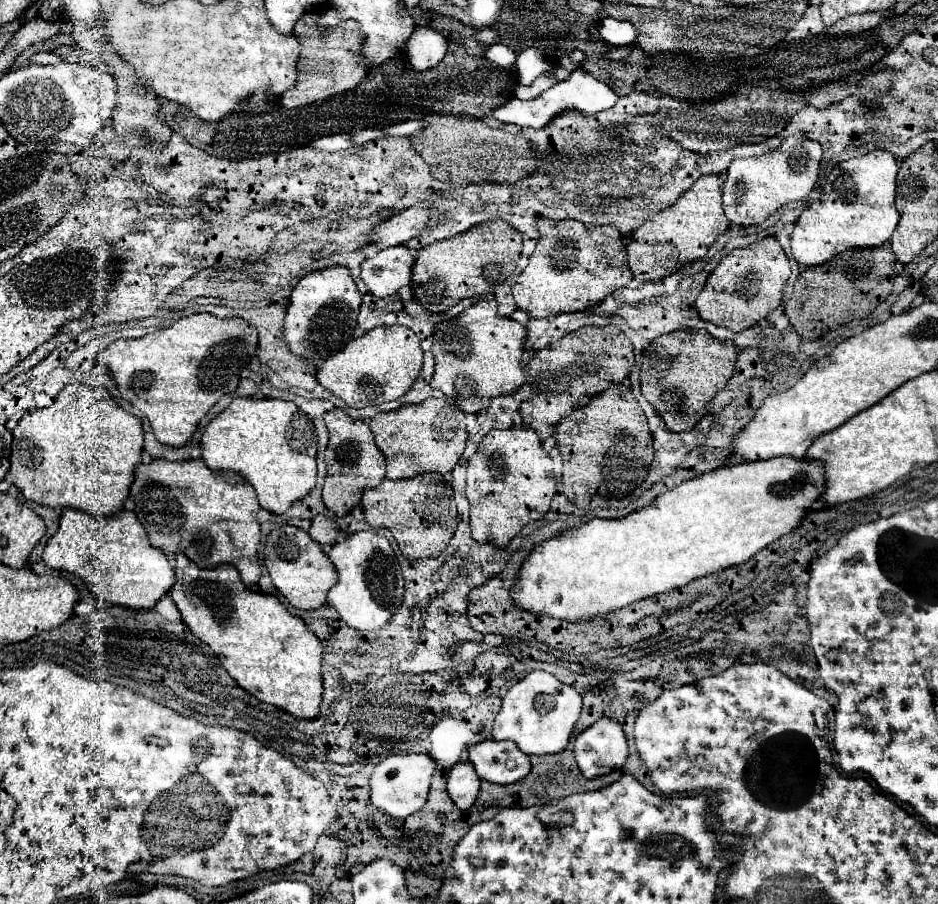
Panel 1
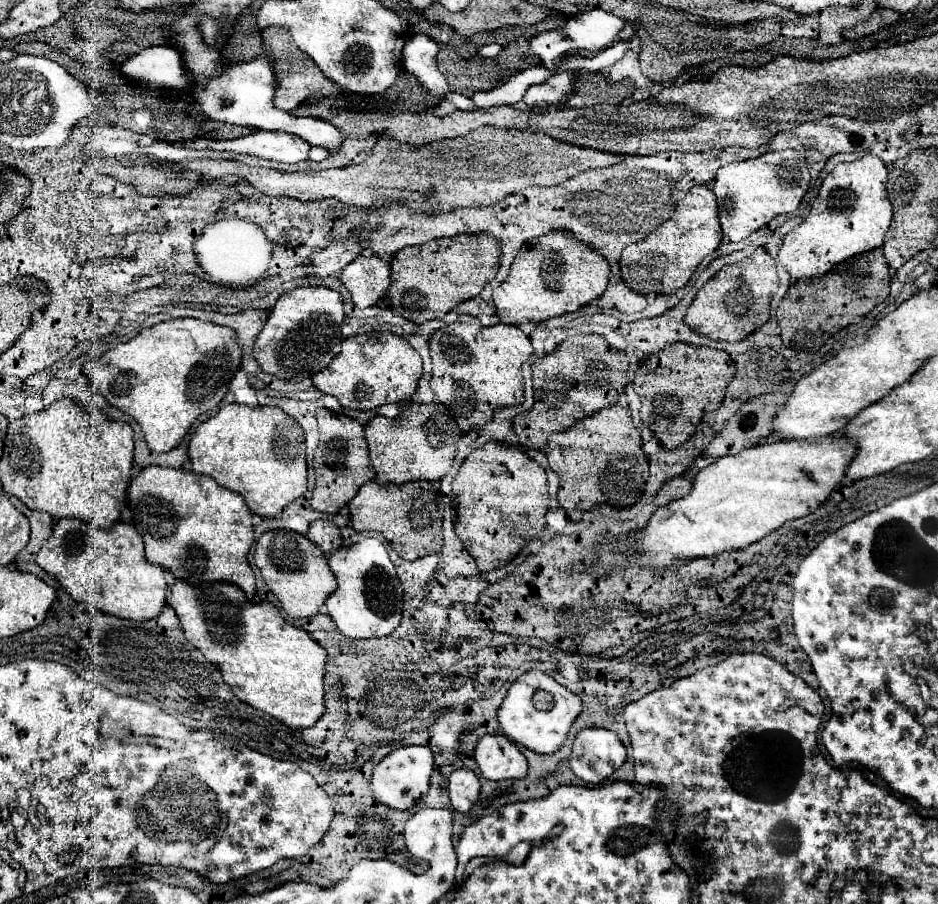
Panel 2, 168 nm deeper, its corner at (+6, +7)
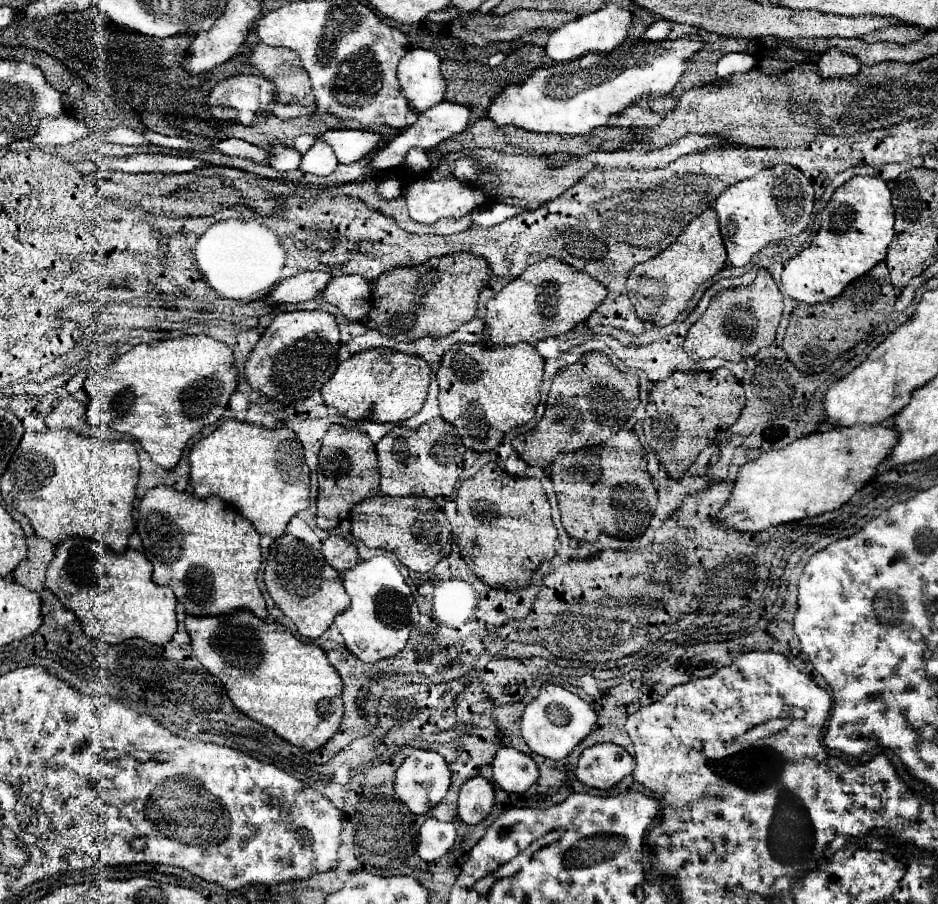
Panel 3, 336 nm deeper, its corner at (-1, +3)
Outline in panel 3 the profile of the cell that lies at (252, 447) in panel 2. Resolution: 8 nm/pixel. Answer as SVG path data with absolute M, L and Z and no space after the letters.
M224 420L210 436L198 440L190 450L190 482L194 496L204 500L208 496L220 496L224 502L234 506L258 534L280 538L294 514L308 508L310 502L310 472L302 456L302 444L290 428L266 430L256 424L238 420Z

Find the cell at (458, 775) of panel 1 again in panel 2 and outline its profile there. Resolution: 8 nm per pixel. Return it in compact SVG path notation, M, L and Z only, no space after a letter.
M459 768L449 776L449 798L457 812L467 812L479 798L479 778L473 770Z

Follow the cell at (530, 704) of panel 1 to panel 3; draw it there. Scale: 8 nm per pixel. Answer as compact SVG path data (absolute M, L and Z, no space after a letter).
M544 684L540 696L524 708L520 730L534 754L550 760L562 760L594 730L596 722L598 718L594 708L588 702L584 702L580 696L572 694L570 690L558 684Z

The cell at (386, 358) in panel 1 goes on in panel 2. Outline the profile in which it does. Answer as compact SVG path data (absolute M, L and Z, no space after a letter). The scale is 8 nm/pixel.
M369 330L343 340L341 352L331 360L327 368L313 376L313 384L335 396L343 408L369 410L381 404L399 402L409 398L421 378L421 356L401 336L383 330Z

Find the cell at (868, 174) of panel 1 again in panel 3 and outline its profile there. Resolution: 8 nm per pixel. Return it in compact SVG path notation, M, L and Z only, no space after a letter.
M854 176L834 192L822 210L822 226L812 244L784 264L782 286L792 300L810 306L838 298L850 282L886 258L892 238L894 208L886 182L872 176Z

